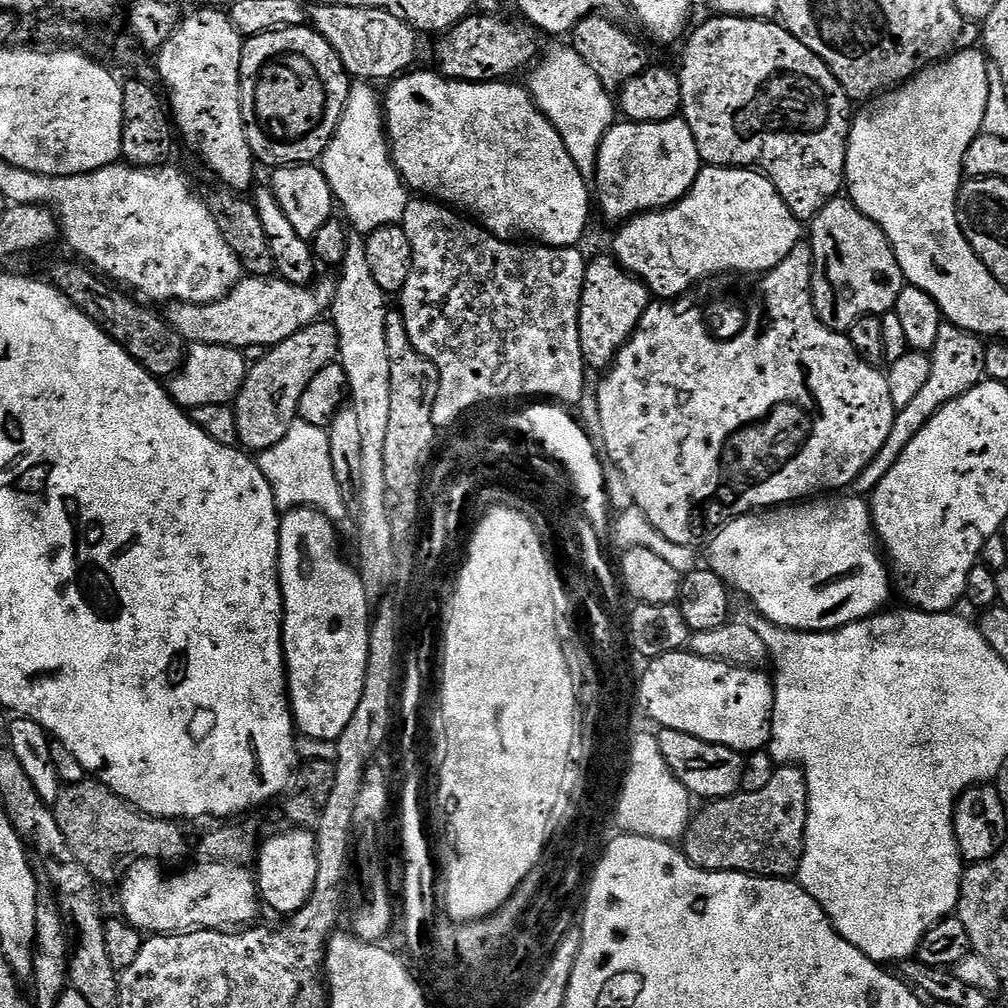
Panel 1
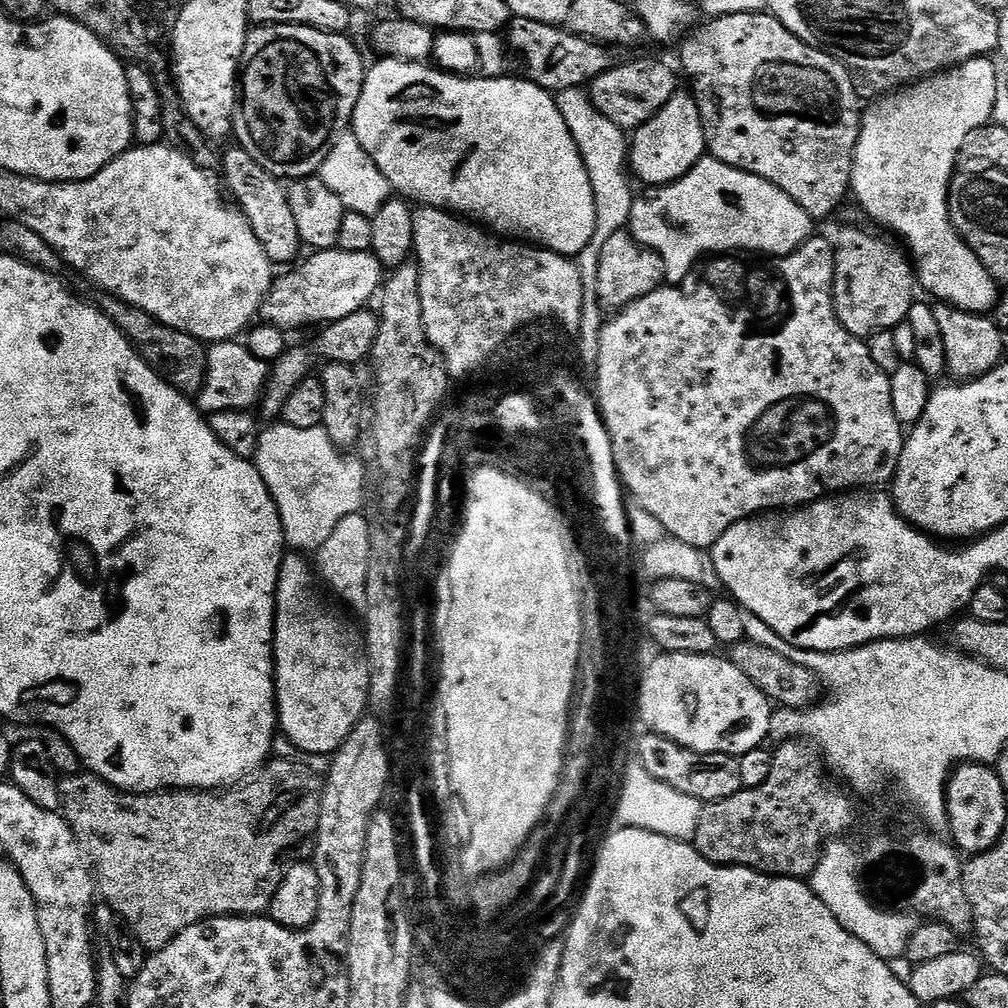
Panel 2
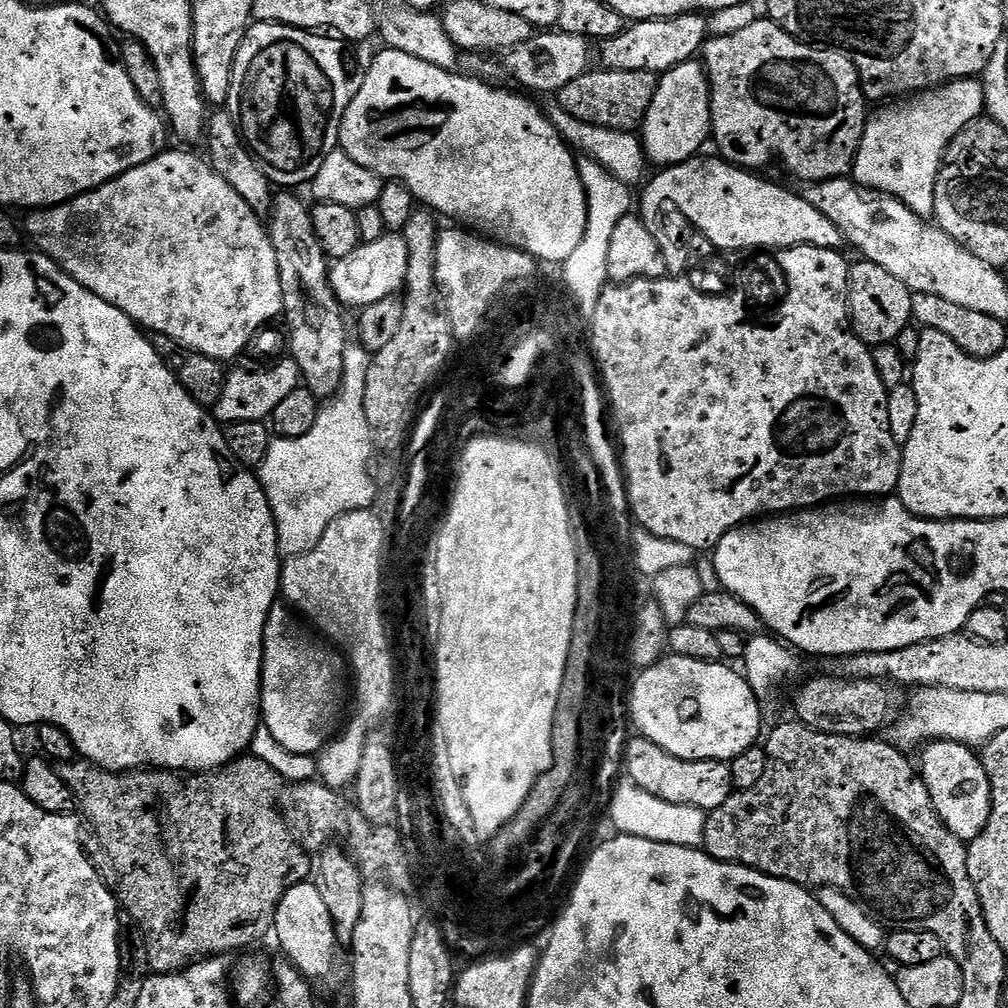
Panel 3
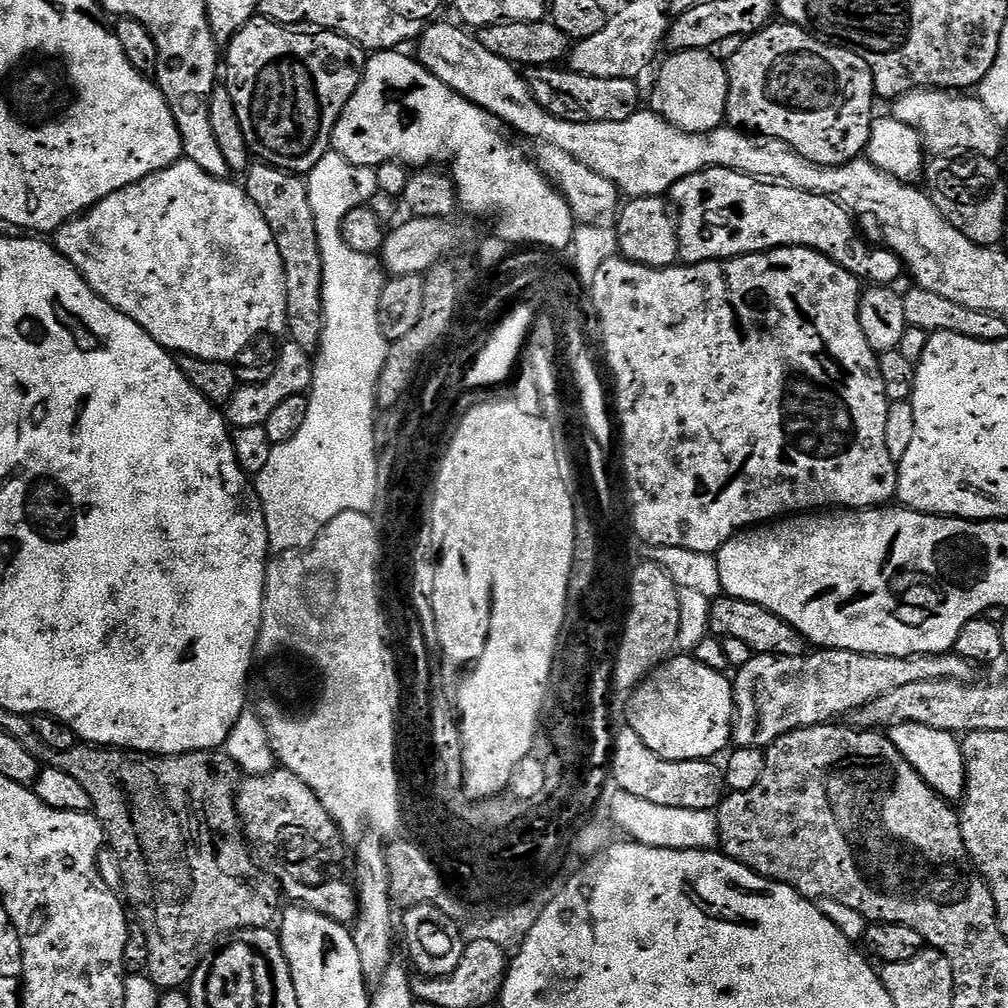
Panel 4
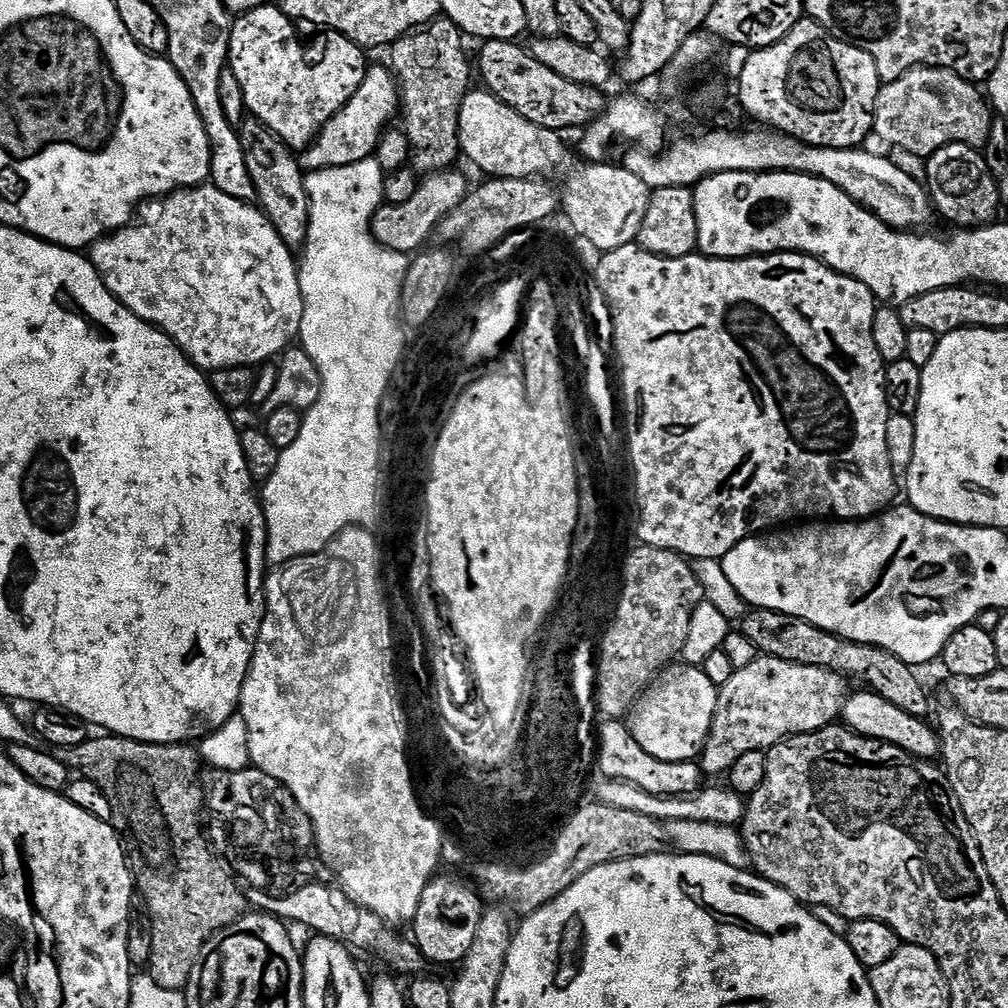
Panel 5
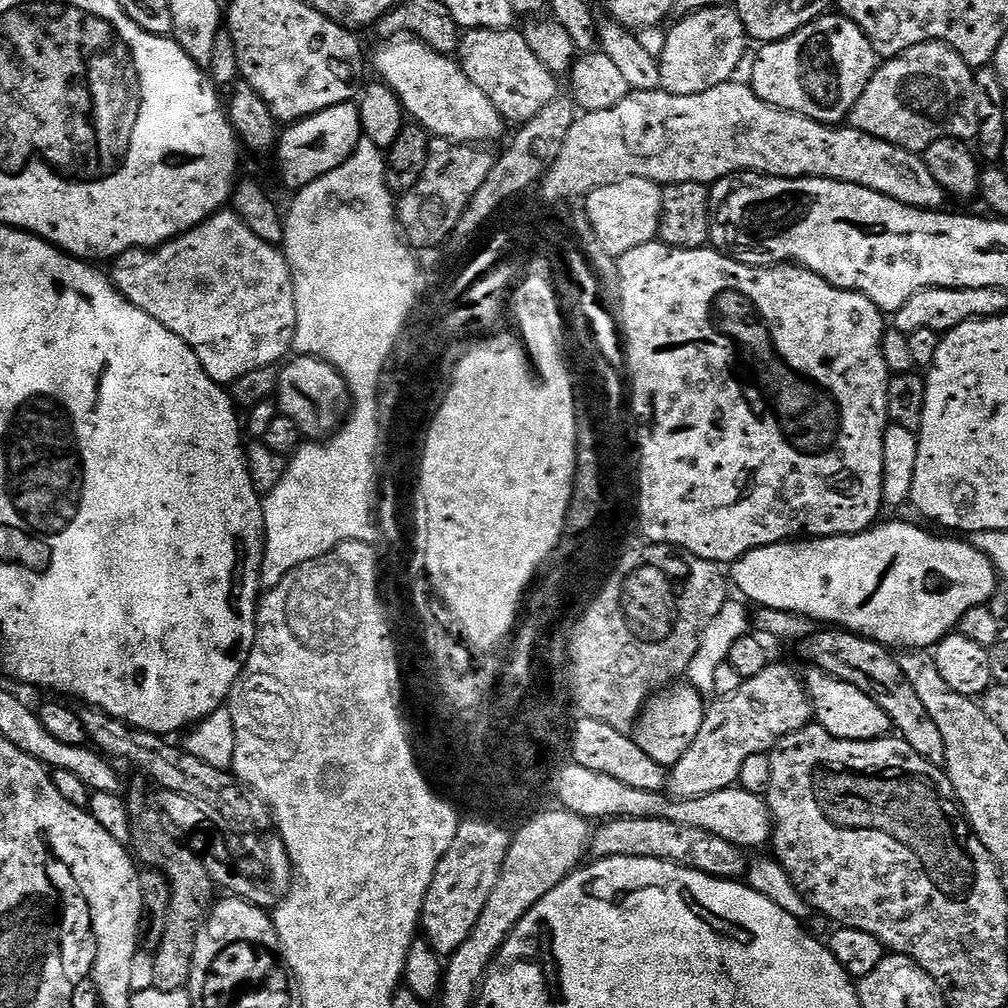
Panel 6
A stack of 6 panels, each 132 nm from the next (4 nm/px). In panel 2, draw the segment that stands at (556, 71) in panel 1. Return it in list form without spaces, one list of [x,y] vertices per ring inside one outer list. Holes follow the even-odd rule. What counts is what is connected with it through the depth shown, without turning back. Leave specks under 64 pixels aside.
[[[571,88],[559,93],[556,96],[556,105],[582,154],[586,174],[590,174],[590,190],[594,190],[594,210],[596,211],[594,238],[590,238],[586,250],[582,250],[578,257],[580,277],[586,282],[592,282],[595,281],[598,272],[598,258],[601,257],[602,246],[609,241],[611,235],[623,232],[628,227],[630,206],[634,199],[633,181],[626,171],[629,167],[630,140],[625,129],[614,126],[610,118],[603,116],[594,107],[592,97],[587,91]]]

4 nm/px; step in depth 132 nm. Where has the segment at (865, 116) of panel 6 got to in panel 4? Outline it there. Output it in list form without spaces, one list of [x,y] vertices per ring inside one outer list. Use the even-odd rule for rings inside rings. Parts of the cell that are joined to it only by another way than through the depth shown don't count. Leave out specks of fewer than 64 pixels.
[[[915,88],[913,92],[891,101],[890,108],[891,119],[914,129],[933,157],[971,154],[996,160],[1004,148],[1005,129],[998,122],[994,122],[994,118],[990,118],[990,110],[986,110],[986,106],[982,106],[982,102],[975,95],[942,88]]]

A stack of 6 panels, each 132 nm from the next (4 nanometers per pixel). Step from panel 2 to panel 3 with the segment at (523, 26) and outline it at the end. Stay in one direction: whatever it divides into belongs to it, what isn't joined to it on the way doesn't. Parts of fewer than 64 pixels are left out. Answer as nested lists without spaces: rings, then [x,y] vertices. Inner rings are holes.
[[[687,12],[681,16],[670,18],[654,18],[653,20],[637,20],[631,26],[625,27],[624,31],[614,38],[603,41],[599,45],[600,60],[605,69],[610,72],[672,72],[675,68],[683,69],[688,61],[693,59],[703,49],[705,40],[709,39],[708,24],[703,15]]]

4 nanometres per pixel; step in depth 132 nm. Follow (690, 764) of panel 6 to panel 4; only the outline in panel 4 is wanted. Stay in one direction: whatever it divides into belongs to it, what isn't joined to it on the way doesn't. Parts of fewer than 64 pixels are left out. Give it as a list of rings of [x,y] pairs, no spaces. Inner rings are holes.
[[[826,648],[823,650],[812,650],[803,656],[758,656],[753,655],[750,662],[746,662],[746,666],[738,669],[734,676],[732,685],[732,702],[734,705],[734,715],[732,718],[732,738],[731,743],[738,748],[767,748],[778,739],[779,736],[790,734],[799,728],[813,728],[819,724],[827,724],[829,722],[839,721],[839,716],[855,713],[857,708],[866,706],[870,702],[874,702],[874,698],[882,698],[882,694],[890,694],[890,690],[902,690],[902,686],[910,686],[910,682],[934,682],[935,680],[959,680],[968,682],[973,679],[973,665],[967,660],[955,654],[941,654],[938,656],[875,656],[874,654],[866,654],[865,652],[851,652],[850,650],[842,650],[841,648]]]

